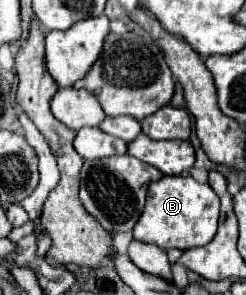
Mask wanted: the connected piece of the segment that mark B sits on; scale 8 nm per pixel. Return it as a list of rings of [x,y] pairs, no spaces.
[[[192,175],[162,177],[150,185],[146,207],[134,227],[134,239],[158,245],[160,249],[178,247],[182,251],[210,243],[218,227],[220,201],[208,183],[198,183]]]

